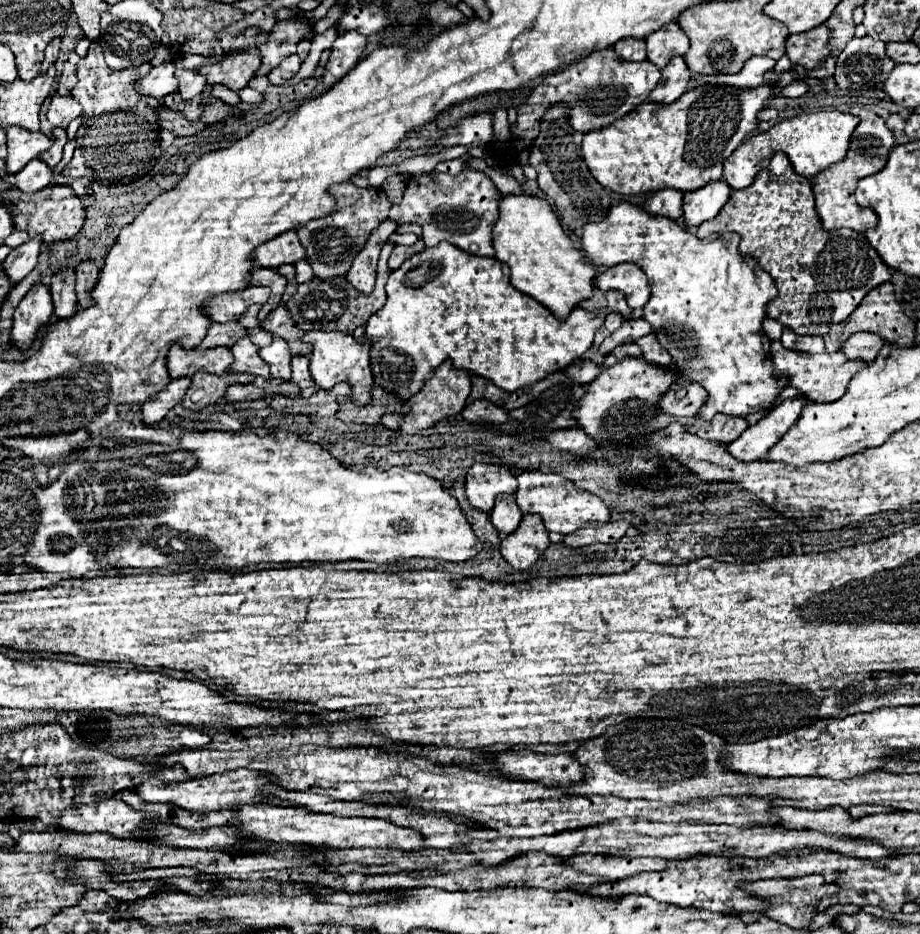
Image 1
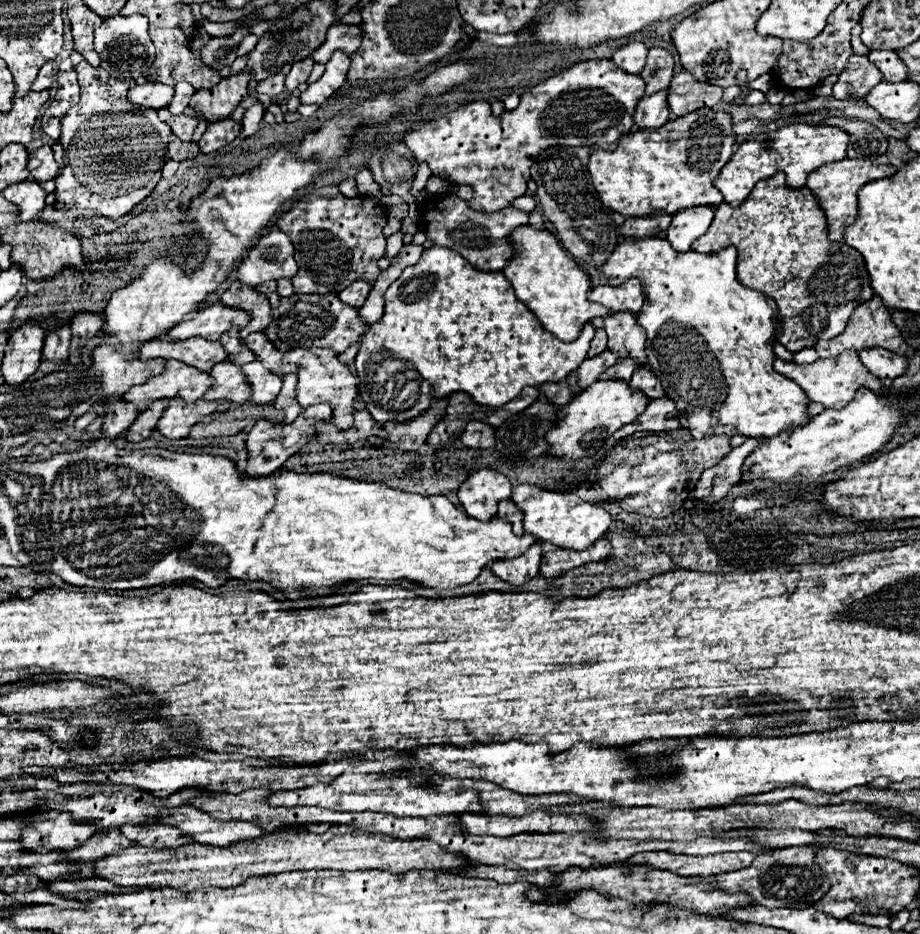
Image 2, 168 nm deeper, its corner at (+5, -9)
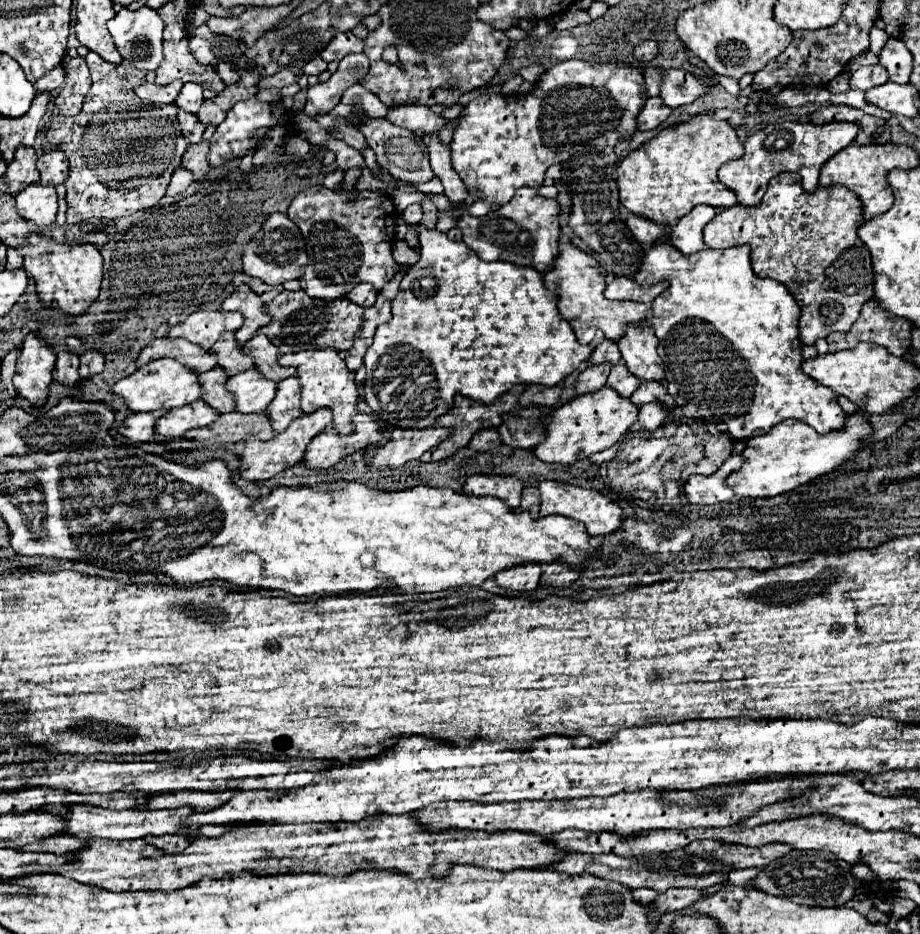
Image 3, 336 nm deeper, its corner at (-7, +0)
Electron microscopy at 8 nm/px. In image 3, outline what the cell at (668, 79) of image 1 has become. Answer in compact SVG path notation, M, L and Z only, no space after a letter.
M648 98L644 104L644 110L640 110L638 118L636 118L636 128L638 130L654 130L658 128L668 116L672 114L672 108L664 106L664 102L660 102L660 98Z

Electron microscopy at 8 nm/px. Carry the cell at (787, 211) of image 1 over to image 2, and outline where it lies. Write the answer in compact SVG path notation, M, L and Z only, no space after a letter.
M764 179L756 183L742 205L732 207L728 203L720 203L710 229L692 243L692 249L698 253L714 253L726 245L734 245L738 249L738 281L744 287L762 291L776 301L780 311L778 341L794 353L804 347L814 347L820 339L840 335L852 311L874 297L864 257L846 243L828 241L826 231L824 213L820 211L816 197L806 187L790 189L788 185L774 183L774 179Z

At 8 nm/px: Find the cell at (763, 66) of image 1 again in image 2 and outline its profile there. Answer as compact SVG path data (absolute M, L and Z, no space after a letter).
M688 71L676 73L668 87L668 105L674 115L684 115L700 107L716 107L722 99L722 87L700 83Z

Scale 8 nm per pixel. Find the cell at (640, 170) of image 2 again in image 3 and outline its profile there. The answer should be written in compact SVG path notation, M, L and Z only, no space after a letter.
M708 114L694 116L688 122L662 130L618 164L620 202L632 214L664 226L674 224L698 204L714 208L736 206L736 194L724 188L716 172L722 164L738 160L742 154L742 142L728 122L714 120Z

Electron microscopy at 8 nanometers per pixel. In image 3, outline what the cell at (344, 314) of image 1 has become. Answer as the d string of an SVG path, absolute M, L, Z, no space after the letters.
M284 290L274 300L264 304L264 308L272 320L268 326L260 328L260 332L266 334L276 348L280 348L280 354L300 352L308 348L334 348L338 352L346 352L352 346L354 334L362 326L362 308L348 302L346 298L324 302L318 298L308 298L302 290Z

